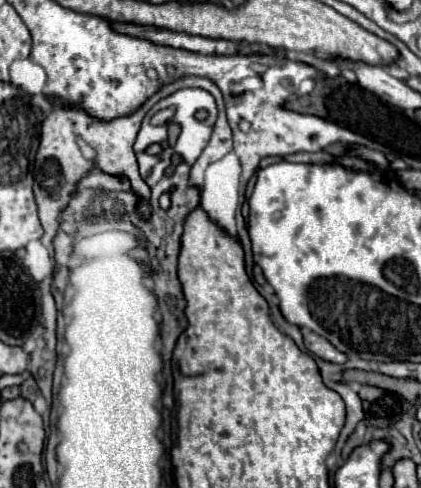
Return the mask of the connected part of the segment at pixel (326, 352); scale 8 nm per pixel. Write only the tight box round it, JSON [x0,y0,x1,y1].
[304,330,346,364]

